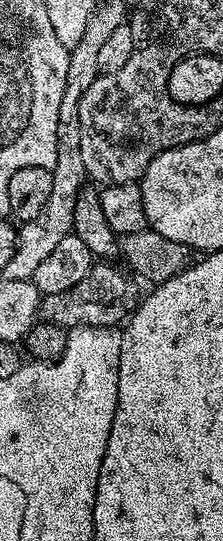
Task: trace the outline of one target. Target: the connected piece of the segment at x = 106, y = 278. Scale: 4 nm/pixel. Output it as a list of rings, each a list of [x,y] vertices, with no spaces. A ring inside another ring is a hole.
[[[112,262],[93,263],[90,274],[86,274],[86,278],[80,279],[75,286],[70,286],[70,290],[61,290],[58,294],[43,297],[40,301],[39,319],[45,324],[62,326],[69,330],[116,328],[123,325],[135,312],[136,305],[142,299],[142,292],[136,289],[137,281],[123,267],[115,268],[114,265]]]

